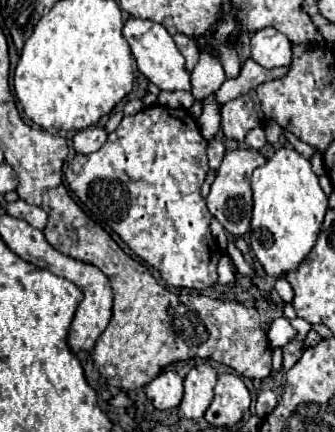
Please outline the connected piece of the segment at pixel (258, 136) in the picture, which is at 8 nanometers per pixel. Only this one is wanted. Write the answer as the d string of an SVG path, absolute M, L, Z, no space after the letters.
M253 128L253 130L245 136L245 146L249 146L249 148L259 150L263 144L265 144L265 132L263 132L263 128Z

